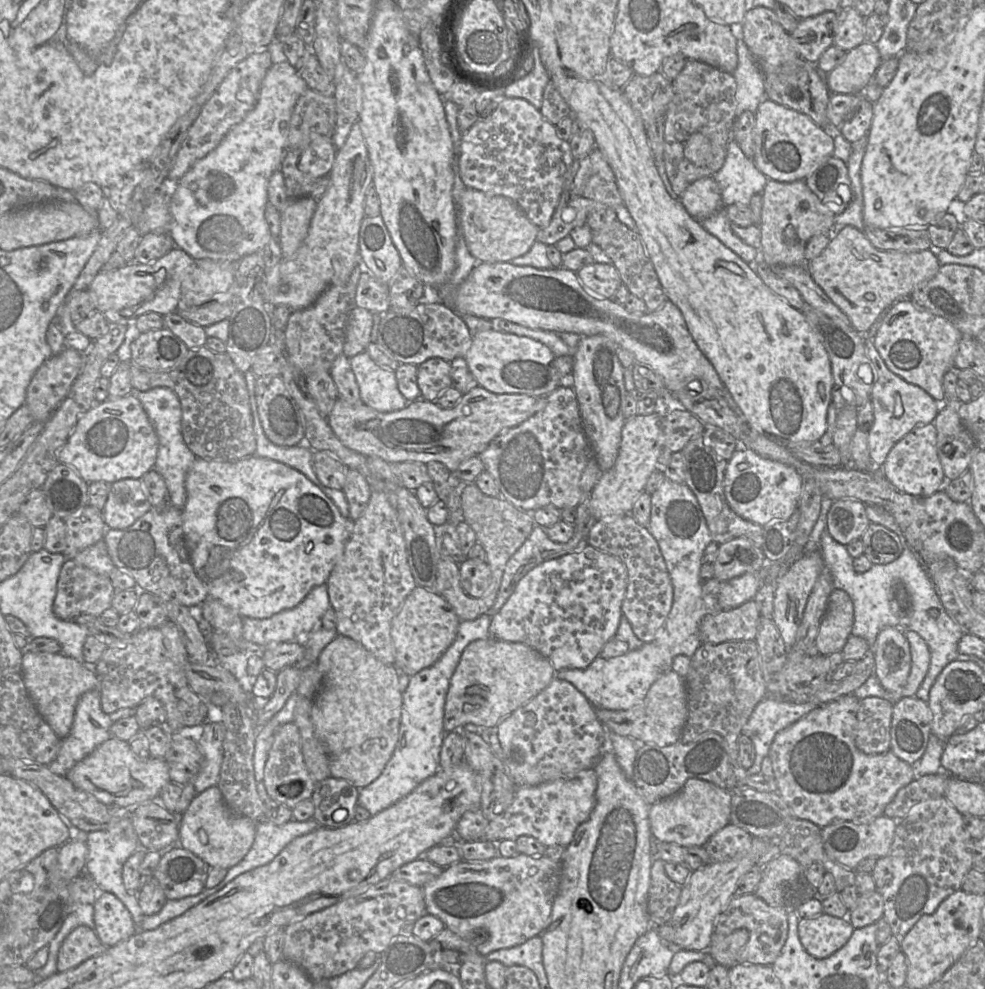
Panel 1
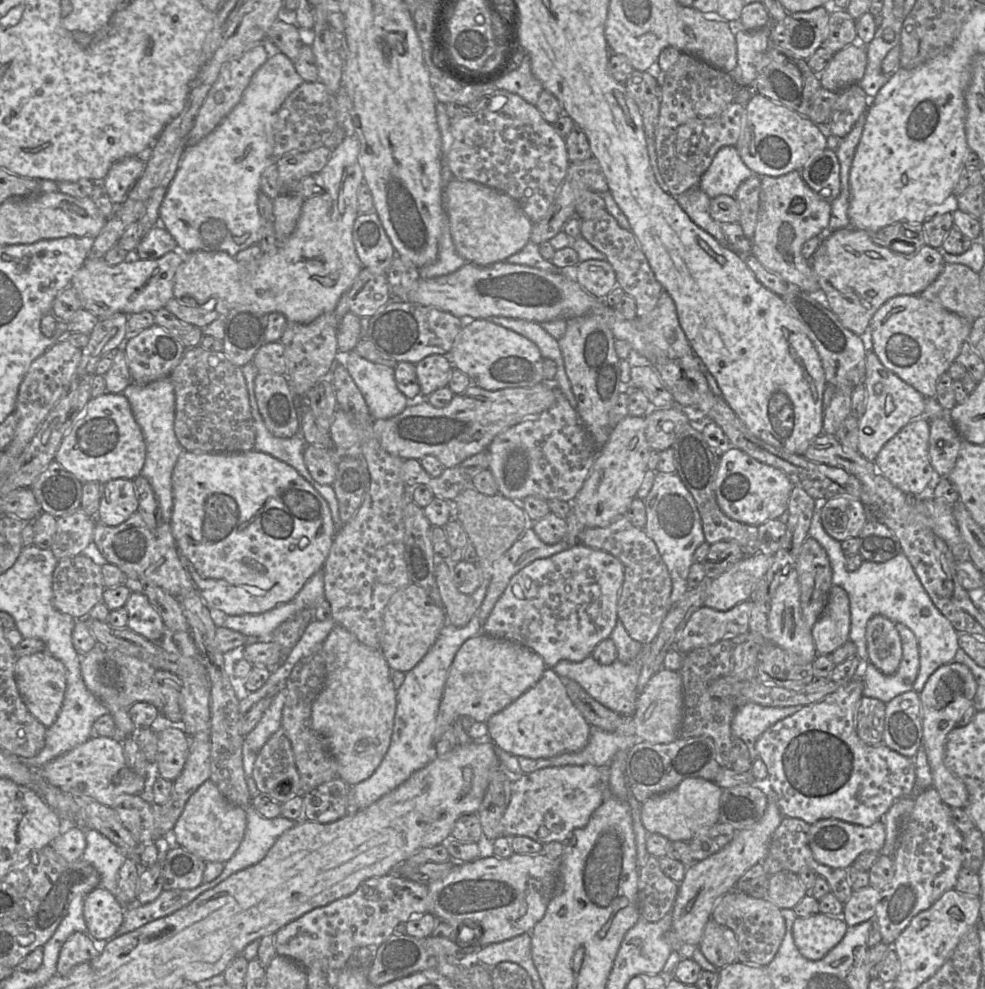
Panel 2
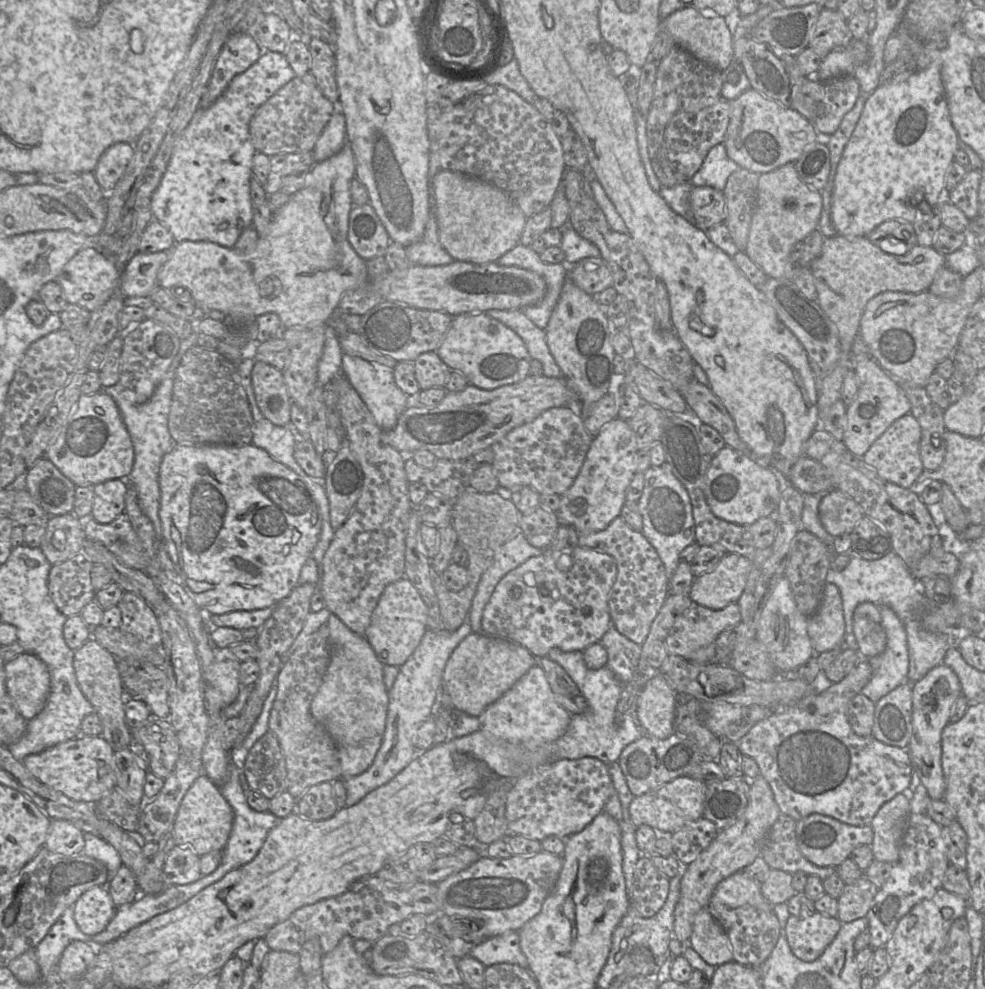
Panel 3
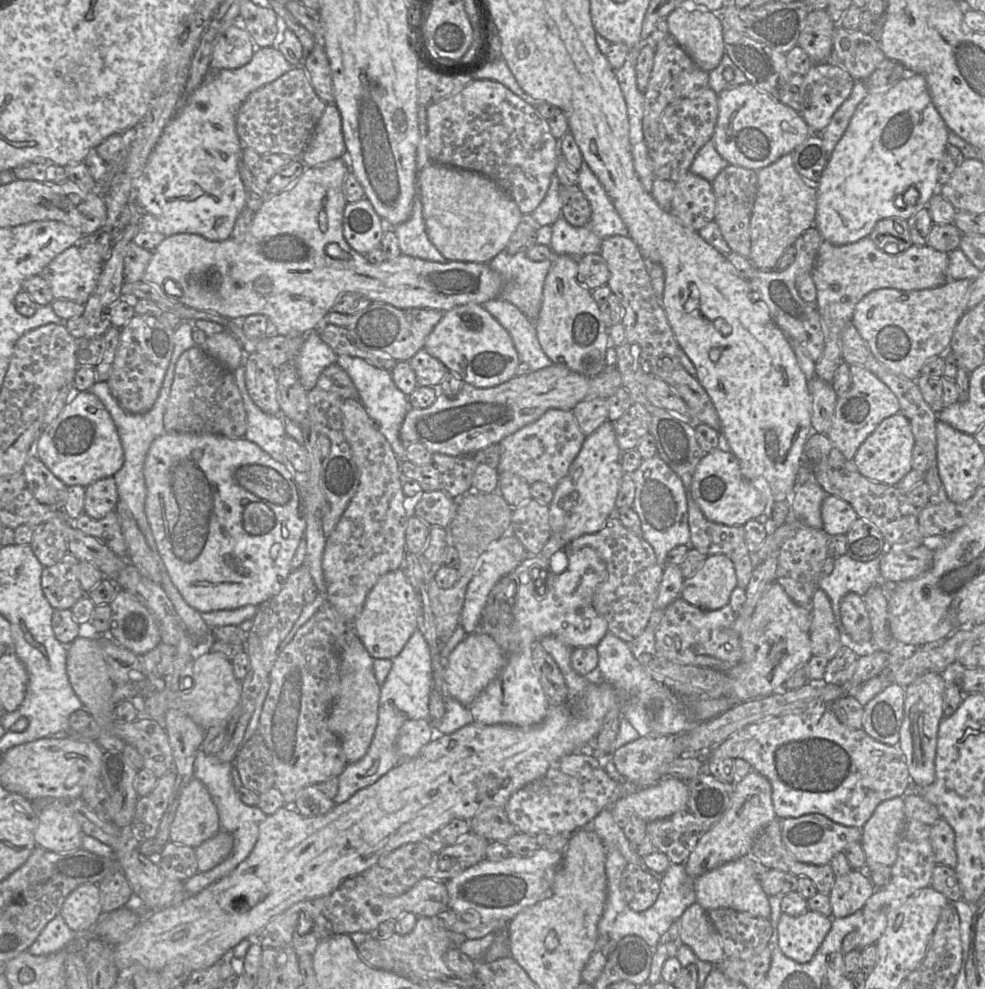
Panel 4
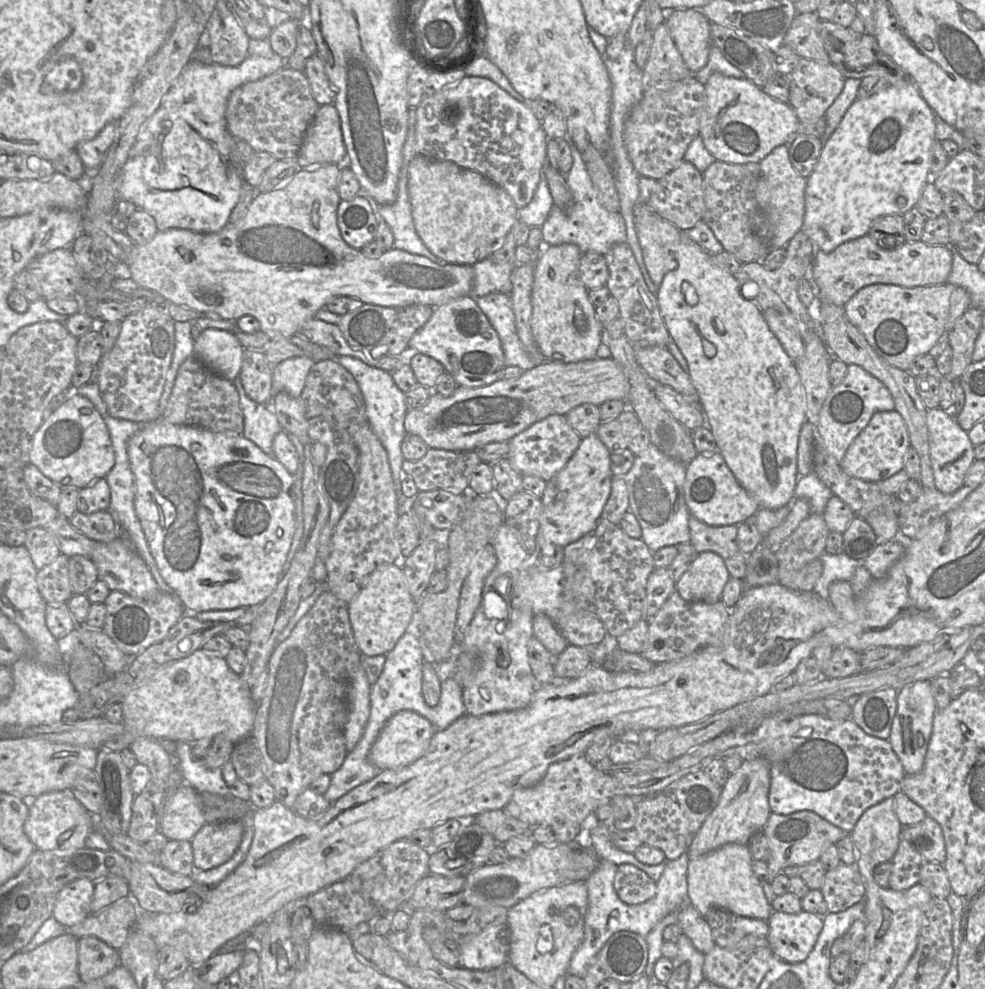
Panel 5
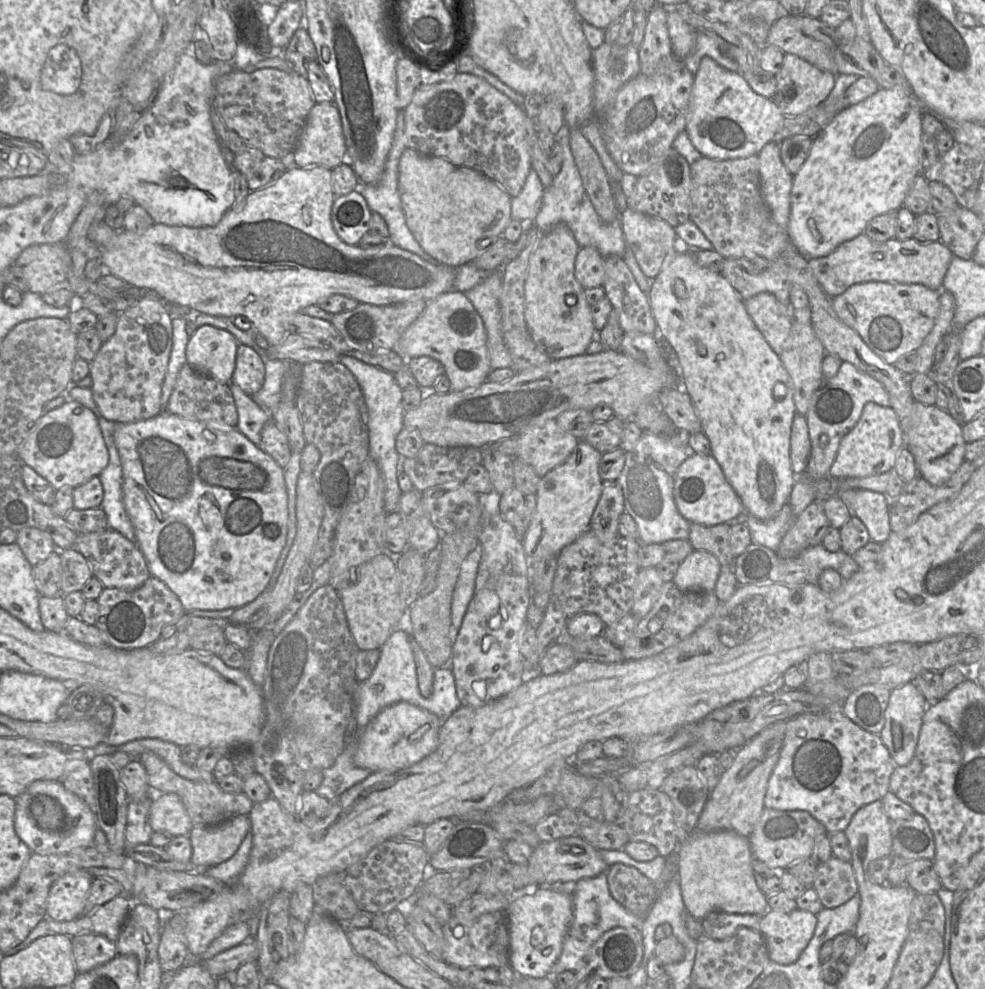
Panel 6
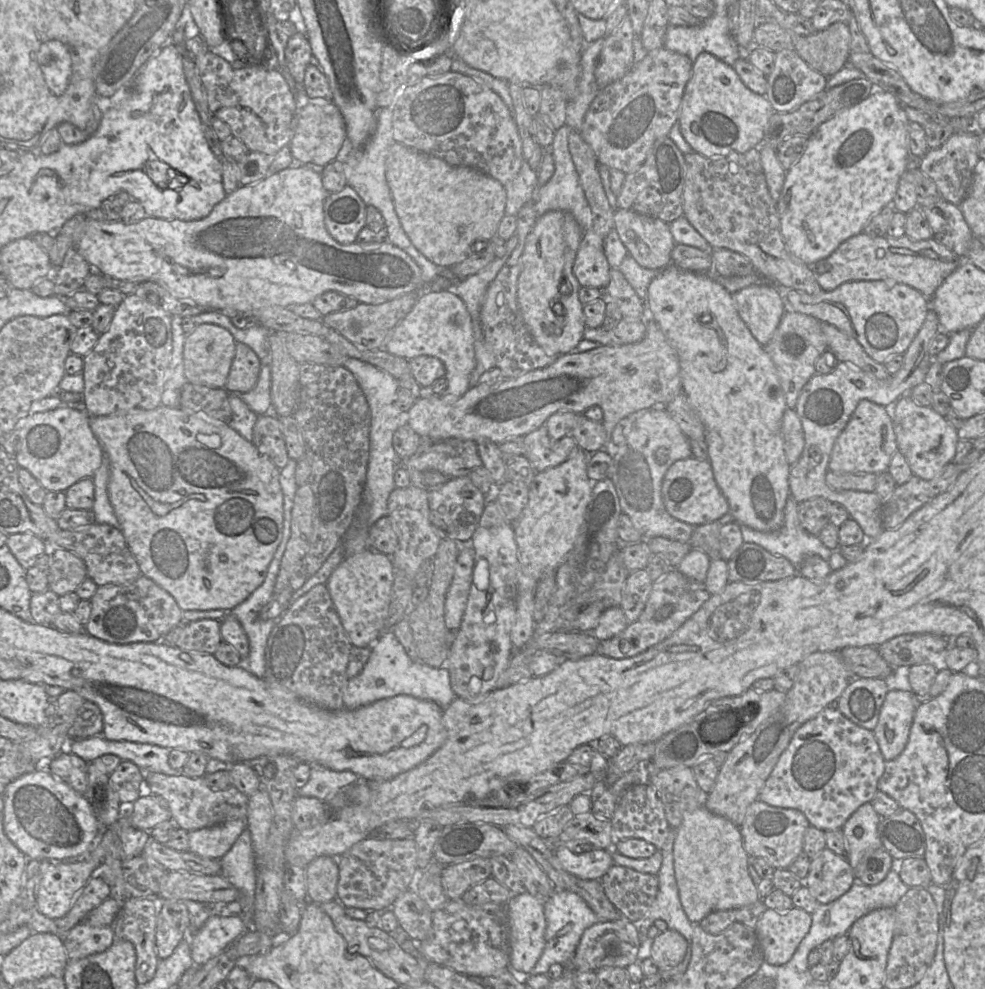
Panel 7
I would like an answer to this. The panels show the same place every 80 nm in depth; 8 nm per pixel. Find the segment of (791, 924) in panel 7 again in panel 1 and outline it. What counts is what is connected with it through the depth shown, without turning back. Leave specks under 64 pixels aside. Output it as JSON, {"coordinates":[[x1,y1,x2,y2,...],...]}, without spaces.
{"coordinates":[[821,913,812,918,801,918,798,935,803,948,817,959,824,959,842,948,853,933,846,918]]}

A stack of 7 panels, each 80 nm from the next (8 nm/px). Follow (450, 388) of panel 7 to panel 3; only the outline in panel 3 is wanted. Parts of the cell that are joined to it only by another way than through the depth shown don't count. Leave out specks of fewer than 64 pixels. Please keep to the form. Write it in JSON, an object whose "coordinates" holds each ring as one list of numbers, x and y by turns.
{"coordinates":[[484,312,453,317,443,343,435,352,452,371,460,372,470,385,484,390,494,390,525,379,532,360,522,339]]}

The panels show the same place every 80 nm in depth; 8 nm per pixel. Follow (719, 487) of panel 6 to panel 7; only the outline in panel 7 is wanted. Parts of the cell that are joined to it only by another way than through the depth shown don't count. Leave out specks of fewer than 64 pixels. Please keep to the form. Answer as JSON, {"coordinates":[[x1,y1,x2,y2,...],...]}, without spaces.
{"coordinates":[[694,456,674,462,664,475,661,488,667,512,674,518,698,526,715,522,729,513,729,504,718,487,711,464]]}

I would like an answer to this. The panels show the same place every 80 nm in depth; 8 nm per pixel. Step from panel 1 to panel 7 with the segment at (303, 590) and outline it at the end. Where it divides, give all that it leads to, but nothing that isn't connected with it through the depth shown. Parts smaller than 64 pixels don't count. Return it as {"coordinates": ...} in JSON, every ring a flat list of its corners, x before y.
{"coordinates":[[160,405,152,410,131,409,109,416,90,416,89,424,109,460,108,495,119,523,117,528,122,532,142,575,166,590,182,611,222,609,229,612,246,600,263,583,268,566,282,540,284,515,280,469,228,423,207,418,179,406]]}

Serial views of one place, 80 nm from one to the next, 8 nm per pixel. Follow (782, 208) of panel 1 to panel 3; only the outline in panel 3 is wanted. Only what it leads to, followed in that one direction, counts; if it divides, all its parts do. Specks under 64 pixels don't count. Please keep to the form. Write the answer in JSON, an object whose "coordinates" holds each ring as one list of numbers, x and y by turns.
{"coordinates":[[789,162,772,171,761,173,759,175,757,200,752,215,748,244,745,249,745,253,768,277,792,281,807,298,813,301,817,301,813,272,810,267,798,267,795,265,790,259,790,254,796,243,801,242,811,231,818,228,822,209,823,199,821,192,807,185,800,178,794,162]]}

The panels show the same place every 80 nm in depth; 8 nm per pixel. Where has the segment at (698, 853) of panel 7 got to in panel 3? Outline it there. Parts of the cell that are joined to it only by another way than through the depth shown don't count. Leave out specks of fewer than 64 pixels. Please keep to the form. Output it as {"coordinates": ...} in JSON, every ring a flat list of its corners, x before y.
{"coordinates":[[743,870,722,880,715,888,711,902,720,902,730,908,750,905,763,911,771,911,773,907,763,896,760,884]]}

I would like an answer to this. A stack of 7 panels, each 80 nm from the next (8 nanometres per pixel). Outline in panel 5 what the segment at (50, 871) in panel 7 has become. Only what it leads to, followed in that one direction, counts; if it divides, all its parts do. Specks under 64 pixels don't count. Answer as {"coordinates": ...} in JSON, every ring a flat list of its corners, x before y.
{"coordinates":[[87,878,66,884,56,896,52,916,66,928,81,923,91,914,94,885]]}

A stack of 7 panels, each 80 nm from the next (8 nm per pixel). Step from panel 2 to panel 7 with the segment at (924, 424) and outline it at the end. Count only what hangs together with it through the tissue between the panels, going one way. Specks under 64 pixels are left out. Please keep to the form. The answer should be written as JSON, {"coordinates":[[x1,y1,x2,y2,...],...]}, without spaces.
{"coordinates":[[870,400,858,402,847,425,837,437,828,469,838,473,881,473,888,470,893,454,898,450,891,407]]}

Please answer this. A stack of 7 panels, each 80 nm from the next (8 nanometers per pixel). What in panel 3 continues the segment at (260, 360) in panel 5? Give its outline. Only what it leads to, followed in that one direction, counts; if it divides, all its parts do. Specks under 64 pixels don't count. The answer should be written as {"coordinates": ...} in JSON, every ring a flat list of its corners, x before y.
{"coordinates":[[255,361,251,380,263,416,276,426,288,426,292,401,282,372,265,362]]}

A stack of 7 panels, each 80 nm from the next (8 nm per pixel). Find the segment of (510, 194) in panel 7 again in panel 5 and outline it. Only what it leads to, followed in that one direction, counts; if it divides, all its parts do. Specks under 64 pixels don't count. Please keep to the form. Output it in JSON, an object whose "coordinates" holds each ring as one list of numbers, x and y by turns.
{"coordinates":[[542,172,533,198,525,207,517,209,517,218,528,227,541,227,553,205,547,180]]}

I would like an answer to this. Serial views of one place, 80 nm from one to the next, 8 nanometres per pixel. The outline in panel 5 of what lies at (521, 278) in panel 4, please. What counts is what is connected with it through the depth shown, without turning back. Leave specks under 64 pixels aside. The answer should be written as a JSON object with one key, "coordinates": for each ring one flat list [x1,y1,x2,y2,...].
{"coordinates":[[486,258,472,265,474,280,469,296,473,298,491,293,510,294,512,289,511,273,518,265,513,261,496,263]]}

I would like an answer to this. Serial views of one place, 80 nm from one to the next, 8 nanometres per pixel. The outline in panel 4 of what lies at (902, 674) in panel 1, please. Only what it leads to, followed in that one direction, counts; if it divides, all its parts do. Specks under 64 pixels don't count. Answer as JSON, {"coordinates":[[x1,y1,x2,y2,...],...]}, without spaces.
{"coordinates":[[855,592,847,593,840,601,840,614,854,642,863,644,872,639,871,620,862,596]]}

